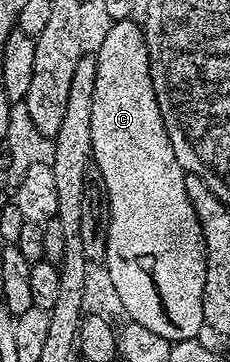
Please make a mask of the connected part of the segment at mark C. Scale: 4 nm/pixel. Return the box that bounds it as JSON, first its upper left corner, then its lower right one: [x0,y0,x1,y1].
[91,19,205,343]

